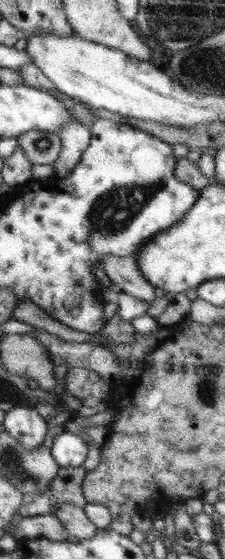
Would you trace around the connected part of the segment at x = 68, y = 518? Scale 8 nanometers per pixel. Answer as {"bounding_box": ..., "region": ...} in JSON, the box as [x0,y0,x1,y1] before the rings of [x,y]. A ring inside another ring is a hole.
{"bounding_box":[52,503,100,541],"region":[[[74,503],[61,504],[52,514],[63,523],[69,541],[91,539],[100,530],[88,519],[84,508],[76,506]]]}

